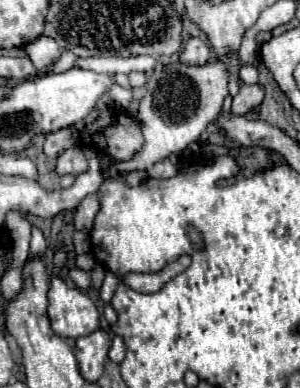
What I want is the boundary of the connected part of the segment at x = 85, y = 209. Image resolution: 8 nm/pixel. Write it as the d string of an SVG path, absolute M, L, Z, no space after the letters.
M89 194L77 208L77 214L75 214L75 230L83 230L83 232L89 232L91 226L93 226L93 220L99 212L101 204L99 204L99 198L97 194Z

